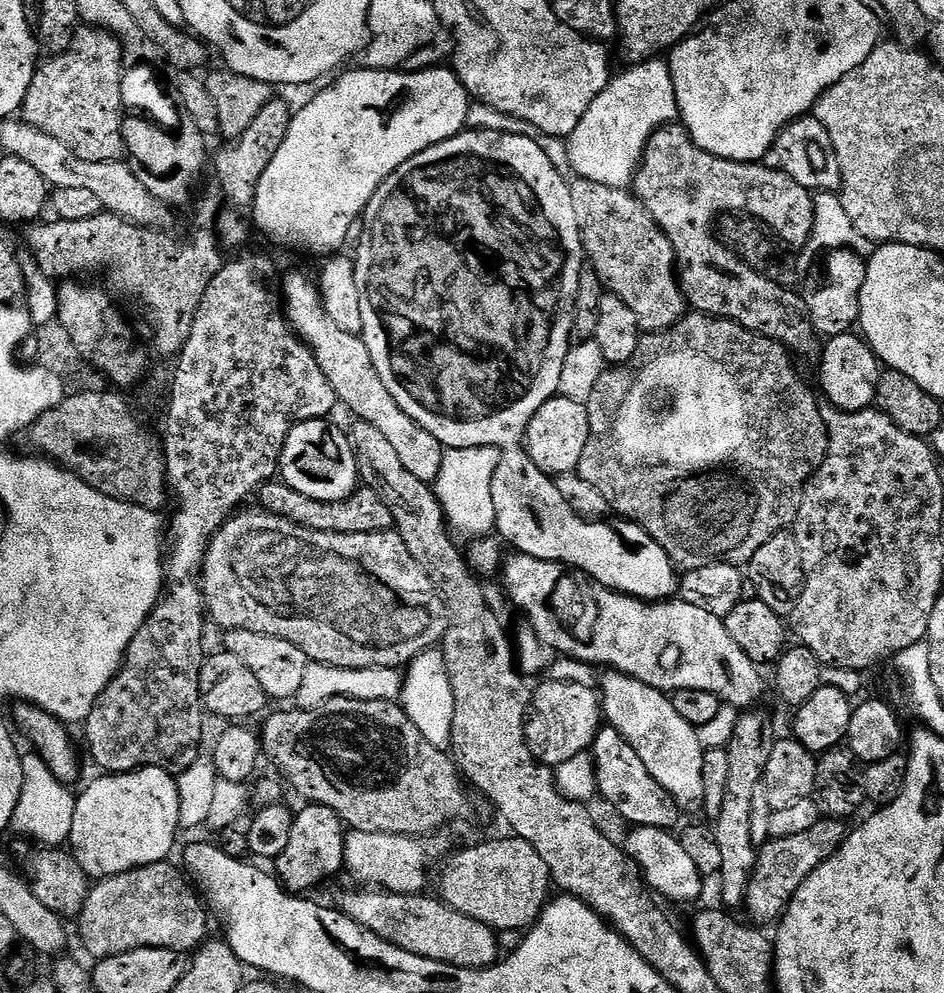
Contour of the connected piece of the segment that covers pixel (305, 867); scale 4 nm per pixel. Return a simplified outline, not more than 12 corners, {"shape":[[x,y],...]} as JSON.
{"shape":[[321,804],[294,815],[274,875],[308,894],[344,868],[346,826]]}

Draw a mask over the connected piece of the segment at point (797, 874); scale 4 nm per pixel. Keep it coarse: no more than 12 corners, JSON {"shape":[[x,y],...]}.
{"shape":[[843,819],[759,845],[742,905],[775,925],[844,842]]}

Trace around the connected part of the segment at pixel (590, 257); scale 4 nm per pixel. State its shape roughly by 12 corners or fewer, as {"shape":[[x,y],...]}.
{"shape":[[569,183],[587,263],[645,333],[686,315],[672,243],[628,188]]}

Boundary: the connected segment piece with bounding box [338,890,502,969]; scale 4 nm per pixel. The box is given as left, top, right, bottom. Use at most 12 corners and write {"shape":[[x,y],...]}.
{"shape":[[356,890],[340,911],[459,968],[501,959],[497,933],[428,894]]}

